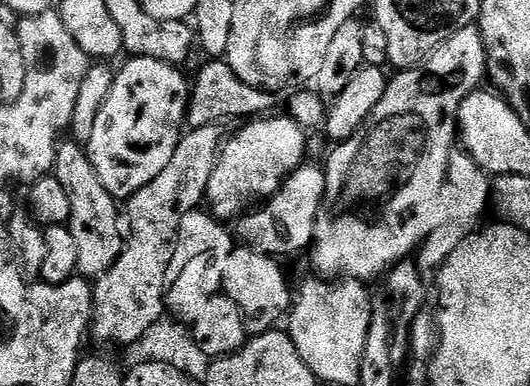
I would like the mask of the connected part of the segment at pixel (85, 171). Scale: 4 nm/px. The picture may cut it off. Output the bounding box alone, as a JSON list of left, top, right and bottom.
[52,140,121,280]

